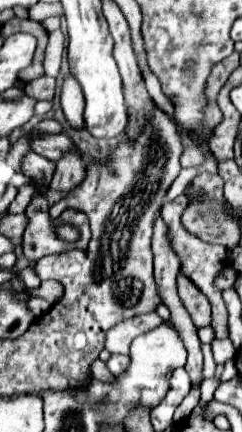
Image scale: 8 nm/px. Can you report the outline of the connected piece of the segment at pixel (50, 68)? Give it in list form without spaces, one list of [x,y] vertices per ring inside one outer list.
[[[58,29],[58,31],[52,31],[50,39],[48,39],[46,59],[44,59],[46,75],[50,75],[50,77],[58,75],[60,65],[62,65],[62,53],[64,53],[64,33]]]

